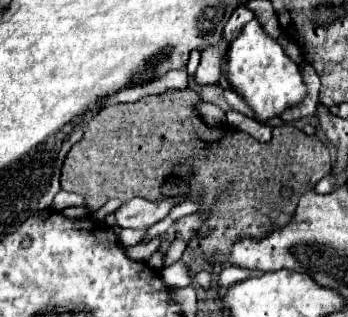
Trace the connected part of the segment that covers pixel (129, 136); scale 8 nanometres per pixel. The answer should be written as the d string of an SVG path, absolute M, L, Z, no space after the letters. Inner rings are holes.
M186 87L166 89L160 95L146 95L136 103L118 103L100 109L100 113L84 127L84 137L70 149L64 159L62 189L86 195L88 211L96 211L108 199L172 199L176 205L188 199L200 201L198 213L208 211L208 219L198 229L198 241L204 253L212 253L212 249L228 249L228 245L232 245L232 237L244 237L244 233L256 233L256 237L260 237L260 233L268 231L272 221L276 221L276 225L284 225L296 207L296 197L282 199L278 195L280 185L300 185L300 193L308 185L316 185L322 177L330 175L332 165L328 149L316 135L306 135L294 125L280 125L274 131L274 141L260 143L252 135L236 131L228 125L206 125L198 113L200 103L200 93L192 87ZM170 181L188 183L190 195L164 195L162 185Z

